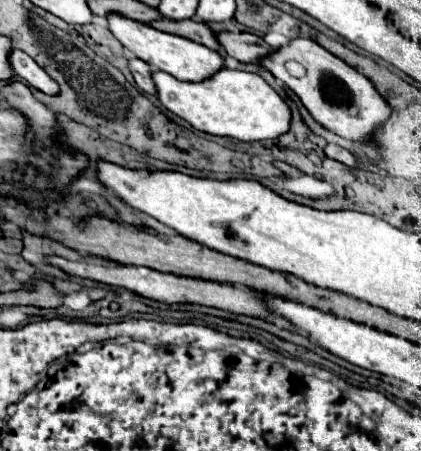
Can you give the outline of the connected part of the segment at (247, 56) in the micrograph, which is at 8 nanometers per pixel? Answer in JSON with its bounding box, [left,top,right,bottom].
[216,31,272,63]

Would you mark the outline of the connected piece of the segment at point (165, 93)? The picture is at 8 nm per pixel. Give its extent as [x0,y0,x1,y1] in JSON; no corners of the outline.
[154,69,290,143]

